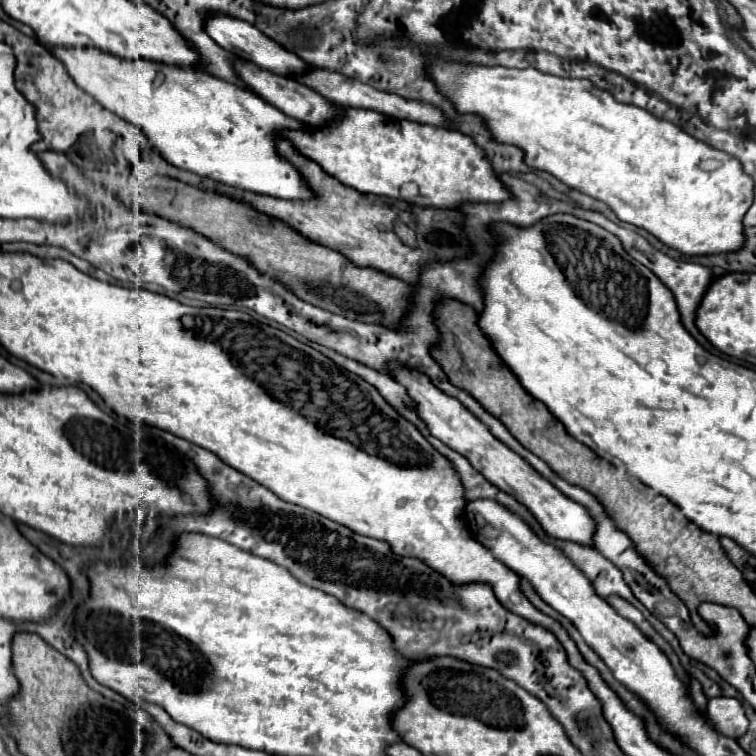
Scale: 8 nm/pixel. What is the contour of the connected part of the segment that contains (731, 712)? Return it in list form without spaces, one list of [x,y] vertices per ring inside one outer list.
[[[726,696],[710,698],[708,716],[712,726],[720,734],[726,734],[728,738],[740,738],[746,732],[748,718],[744,714],[742,702],[736,698],[726,698]]]

